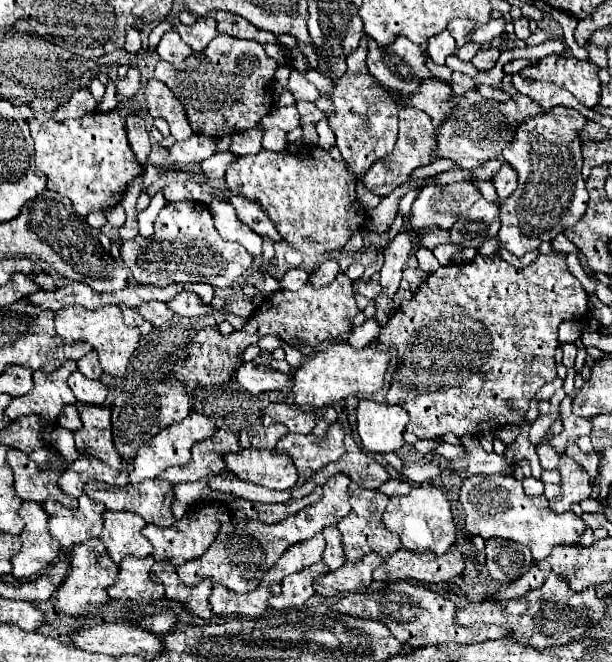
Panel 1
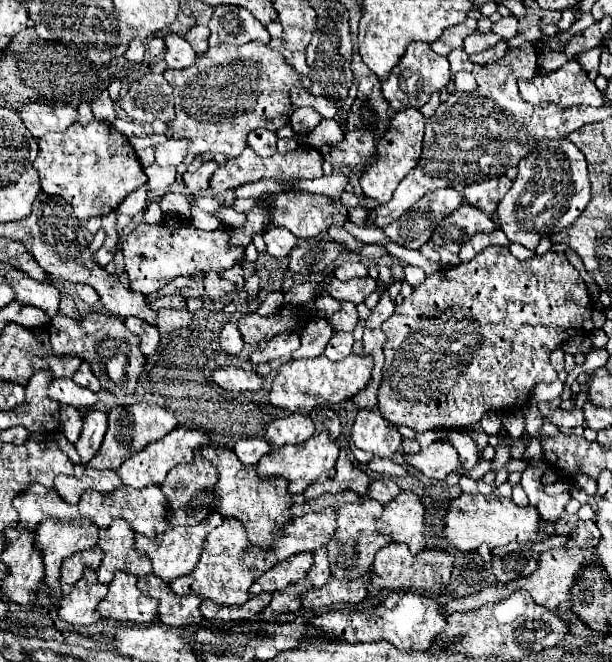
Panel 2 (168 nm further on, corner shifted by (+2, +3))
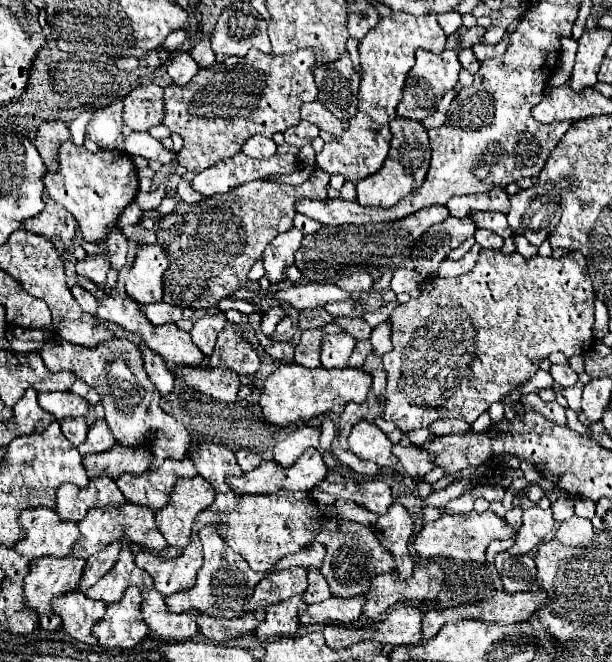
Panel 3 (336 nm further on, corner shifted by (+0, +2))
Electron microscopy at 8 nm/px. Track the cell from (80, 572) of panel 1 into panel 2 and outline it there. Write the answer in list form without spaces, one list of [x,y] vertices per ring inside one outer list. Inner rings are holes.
[[[86,569],[82,579],[72,587],[68,595],[62,597],[58,607],[58,617],[72,625],[94,625],[100,621],[100,615],[96,613],[96,605],[106,595],[108,587],[100,585],[96,579],[96,573],[92,569]]]

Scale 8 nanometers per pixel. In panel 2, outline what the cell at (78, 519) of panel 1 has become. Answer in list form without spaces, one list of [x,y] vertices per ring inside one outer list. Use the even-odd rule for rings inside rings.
[[[46,519],[34,537],[34,549],[38,549],[42,553],[42,561],[44,561],[44,579],[48,585],[48,595],[52,599],[52,605],[58,607],[58,599],[60,599],[60,565],[66,557],[84,551],[84,549],[92,549],[98,543],[98,529],[94,527],[94,523],[90,519],[78,519],[78,521],[62,521],[62,519]]]

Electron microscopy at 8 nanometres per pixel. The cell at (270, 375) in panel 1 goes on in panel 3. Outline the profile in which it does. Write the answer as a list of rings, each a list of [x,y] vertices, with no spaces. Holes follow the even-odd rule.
[[[184,366],[184,370],[176,368],[176,372],[180,372],[186,382],[190,386],[194,386],[196,390],[208,394],[214,400],[222,400],[222,402],[234,402],[240,390],[240,376],[236,372],[232,372],[230,368],[192,368],[192,366]]]

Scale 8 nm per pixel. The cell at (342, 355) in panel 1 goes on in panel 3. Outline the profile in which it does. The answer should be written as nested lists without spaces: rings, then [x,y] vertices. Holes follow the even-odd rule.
[[[286,362],[274,370],[264,384],[260,406],[264,418],[278,426],[288,426],[298,420],[308,420],[326,414],[334,408],[342,408],[348,402],[364,402],[368,388],[372,386],[372,376],[360,368],[306,368],[296,362]]]

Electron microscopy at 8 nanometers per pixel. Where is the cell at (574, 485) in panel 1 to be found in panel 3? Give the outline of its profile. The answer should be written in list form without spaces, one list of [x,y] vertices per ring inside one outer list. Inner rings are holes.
[[[532,506],[524,510],[524,524],[516,534],[516,544],[508,552],[500,552],[495,556],[494,565],[499,573],[503,570],[503,564],[512,554],[528,554],[532,548],[536,548],[552,530],[554,530],[554,518],[552,510],[542,510],[540,506]]]

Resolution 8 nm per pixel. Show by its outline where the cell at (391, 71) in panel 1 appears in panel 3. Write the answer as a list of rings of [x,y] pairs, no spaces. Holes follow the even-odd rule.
[[[420,48],[416,52],[416,64],[406,76],[402,100],[396,106],[398,116],[412,118],[412,120],[422,120],[426,116],[432,116],[432,112],[434,112],[436,104],[442,100],[442,96],[458,84],[458,72],[460,70],[462,70],[462,64],[458,62],[458,56],[454,50],[444,50],[442,54],[434,54],[434,52]]]

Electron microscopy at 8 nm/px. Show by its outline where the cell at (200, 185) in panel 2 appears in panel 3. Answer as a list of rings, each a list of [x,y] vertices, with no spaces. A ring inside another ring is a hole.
[[[180,180],[180,184],[178,184],[178,196],[184,200],[184,202],[200,202],[204,196],[200,194],[200,192],[196,192],[196,190],[192,190],[190,188],[192,186],[192,182],[188,182],[188,180]]]

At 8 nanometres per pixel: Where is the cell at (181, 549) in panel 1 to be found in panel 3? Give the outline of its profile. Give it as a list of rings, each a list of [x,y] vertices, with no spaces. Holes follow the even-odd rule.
[[[192,534],[190,544],[176,558],[160,558],[148,550],[136,554],[136,566],[146,570],[154,578],[154,588],[162,596],[192,588],[196,574],[202,566],[202,544],[198,534]]]

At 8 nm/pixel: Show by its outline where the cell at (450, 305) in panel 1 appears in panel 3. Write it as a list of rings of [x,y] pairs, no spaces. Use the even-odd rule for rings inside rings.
[[[480,250],[478,262],[476,266],[462,276],[456,278],[426,278],[420,286],[420,296],[412,298],[406,304],[400,304],[394,308],[394,312],[390,314],[390,322],[392,322],[392,356],[412,356],[412,352],[432,352],[432,356],[436,356],[436,352],[444,352],[444,356],[472,356],[472,364],[464,364],[464,372],[460,372],[460,376],[456,376],[456,388],[452,388],[452,396],[448,396],[448,400],[436,400],[436,396],[432,396],[432,400],[424,400],[424,396],[420,396],[420,388],[416,388],[416,384],[412,384],[412,388],[400,388],[400,384],[388,384],[386,388],[386,404],[384,404],[384,420],[396,420],[396,424],[404,430],[416,430],[416,428],[430,428],[432,422],[436,420],[446,420],[446,418],[462,418],[468,424],[472,424],[482,412],[486,412],[490,408],[490,404],[494,402],[502,402],[510,392],[518,390],[520,384],[528,382],[538,370],[540,370],[540,362],[548,358],[550,354],[555,352],[563,352],[568,357],[574,355],[583,355],[584,352],[590,350],[592,346],[592,326],[594,326],[594,288],[590,282],[590,274],[588,274],[588,266],[586,266],[586,258],[580,252],[568,252],[562,258],[544,258],[544,256],[532,256],[532,258],[524,258],[522,254],[514,252],[514,254],[502,254],[500,250]]]

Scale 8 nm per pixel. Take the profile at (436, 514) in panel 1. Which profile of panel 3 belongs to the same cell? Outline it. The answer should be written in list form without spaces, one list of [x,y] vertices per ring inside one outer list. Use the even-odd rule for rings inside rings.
[[[392,504],[386,514],[378,516],[374,532],[380,538],[380,544],[388,548],[396,558],[396,572],[408,576],[414,570],[414,560],[410,556],[410,542],[414,532],[412,514],[402,504]]]

